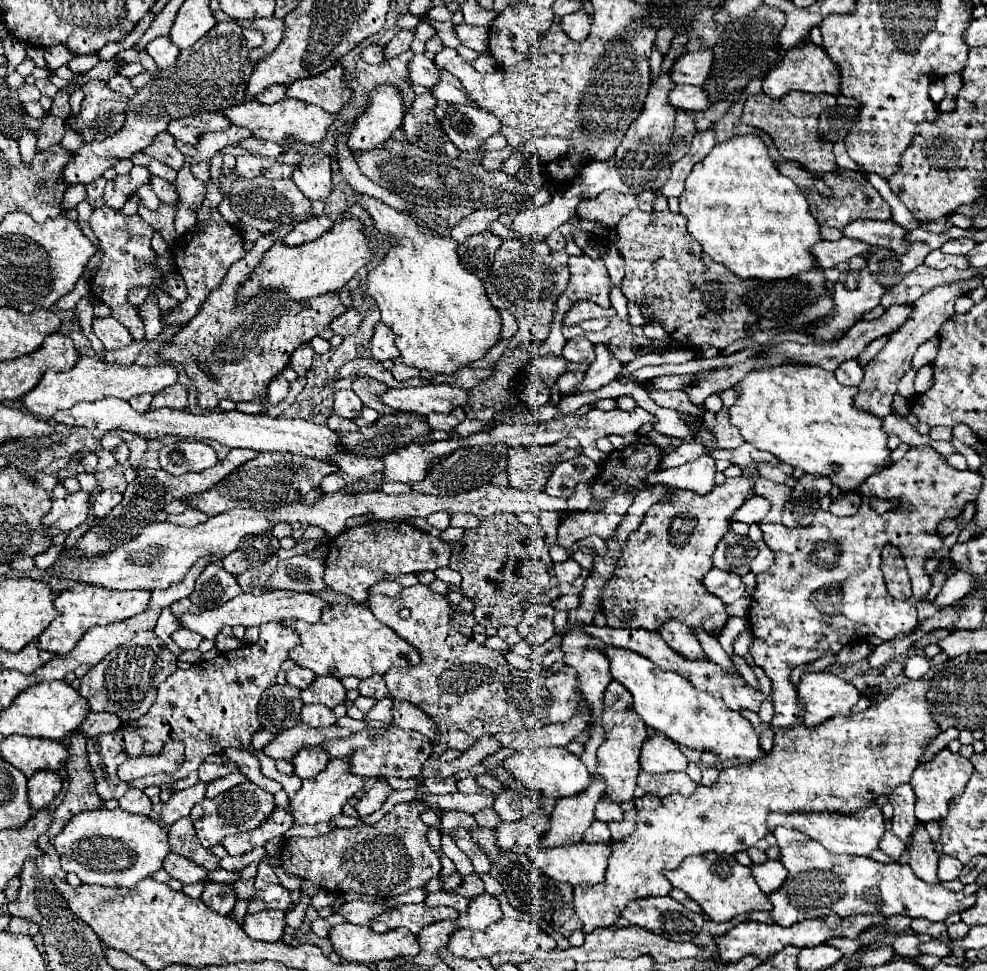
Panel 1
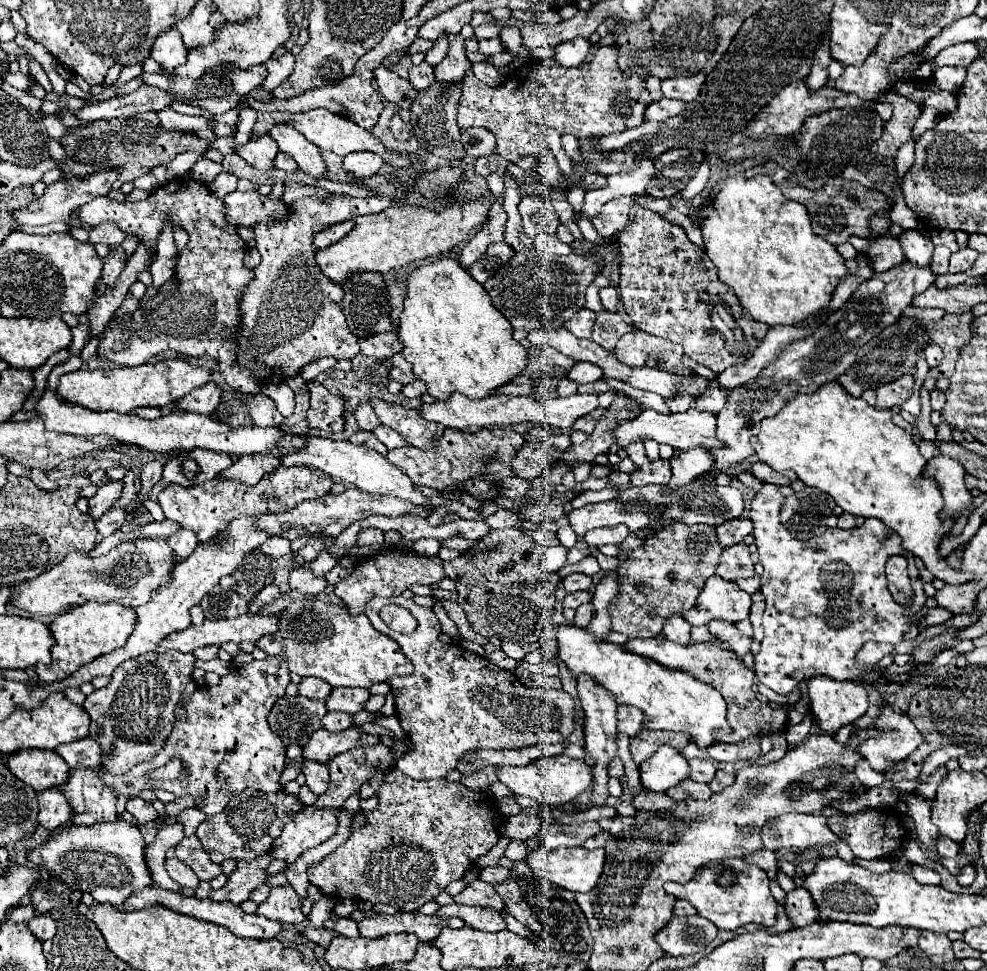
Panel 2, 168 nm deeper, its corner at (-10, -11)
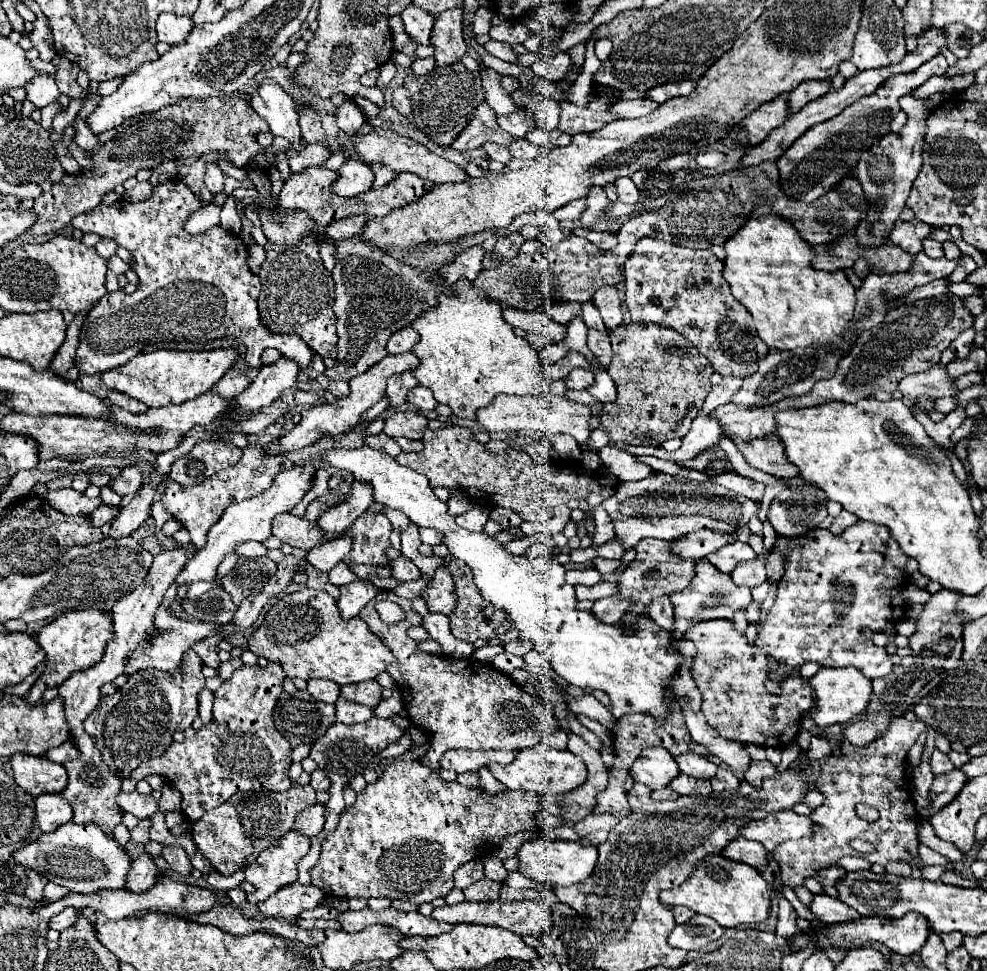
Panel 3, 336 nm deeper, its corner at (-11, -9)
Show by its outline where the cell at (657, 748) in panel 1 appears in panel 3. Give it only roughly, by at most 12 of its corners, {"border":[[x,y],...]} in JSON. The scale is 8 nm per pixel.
{"border":[[664,747],[642,751],[632,763],[634,781],[666,787],[680,773]]}

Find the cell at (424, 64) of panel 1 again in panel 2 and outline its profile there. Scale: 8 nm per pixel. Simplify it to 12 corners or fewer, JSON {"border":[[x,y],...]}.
{"border":[[429,63],[413,65],[409,81],[415,89],[427,89],[435,83]]}

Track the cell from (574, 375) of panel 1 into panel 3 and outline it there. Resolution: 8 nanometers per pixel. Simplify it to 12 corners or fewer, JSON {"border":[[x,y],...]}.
{"border":[[598,371],[588,393],[600,403],[616,401],[614,381]]}

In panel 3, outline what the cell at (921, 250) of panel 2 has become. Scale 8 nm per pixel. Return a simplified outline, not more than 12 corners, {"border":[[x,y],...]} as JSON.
{"border":[[924,239],[924,253],[928,257],[944,257],[942,243]]}

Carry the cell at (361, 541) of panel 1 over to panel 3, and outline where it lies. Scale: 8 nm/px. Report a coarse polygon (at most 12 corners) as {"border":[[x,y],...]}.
{"border":[[372,583],[340,587],[340,617],[352,619],[378,595]]}

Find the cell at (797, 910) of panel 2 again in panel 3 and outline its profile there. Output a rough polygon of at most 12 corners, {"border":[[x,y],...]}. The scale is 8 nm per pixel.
{"border":[[814,895],[810,911],[822,923],[858,919],[858,911],[828,895]]}

